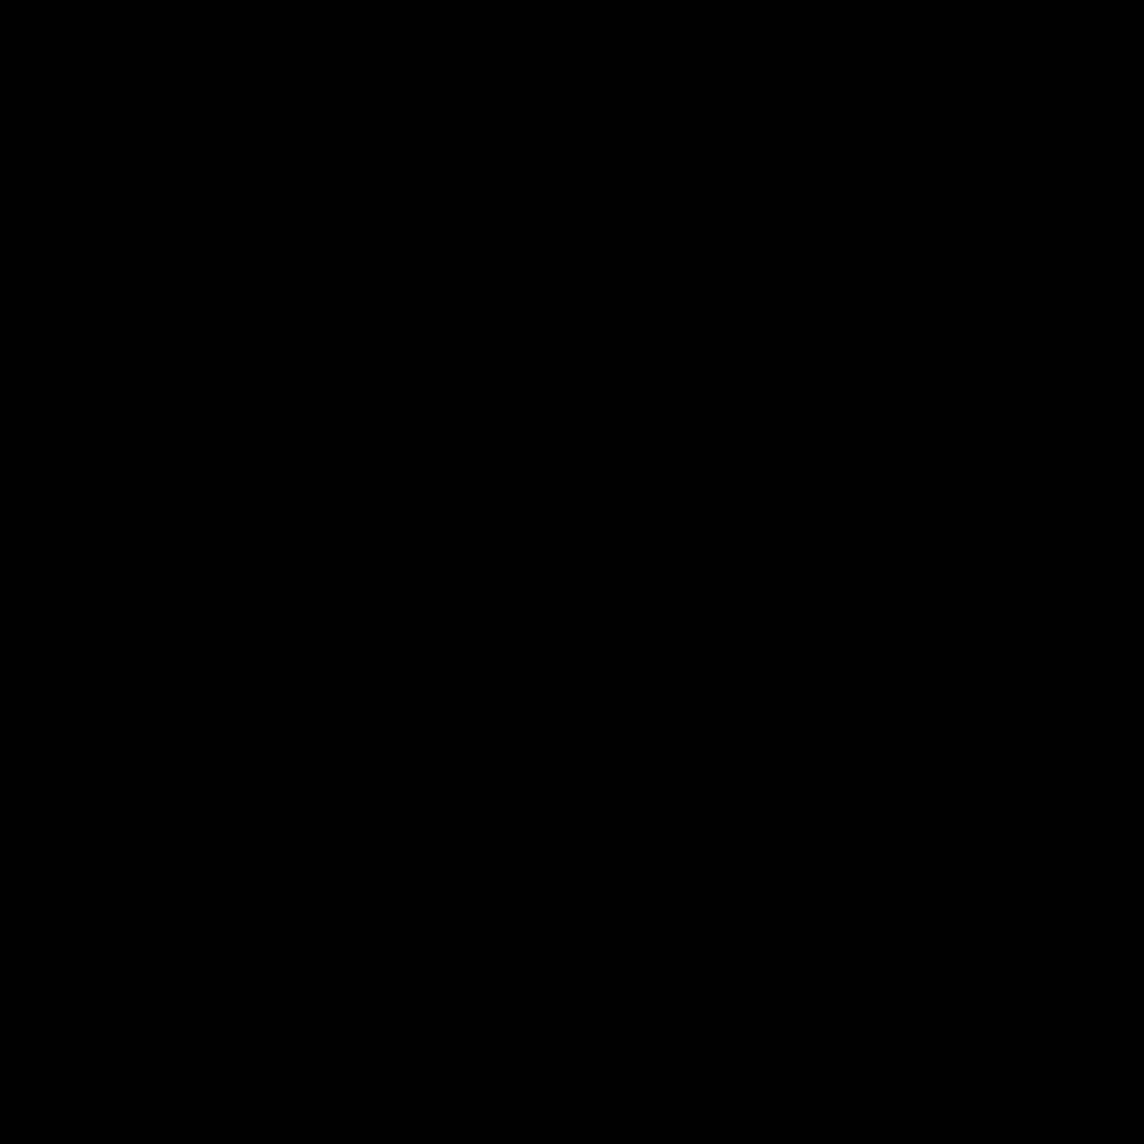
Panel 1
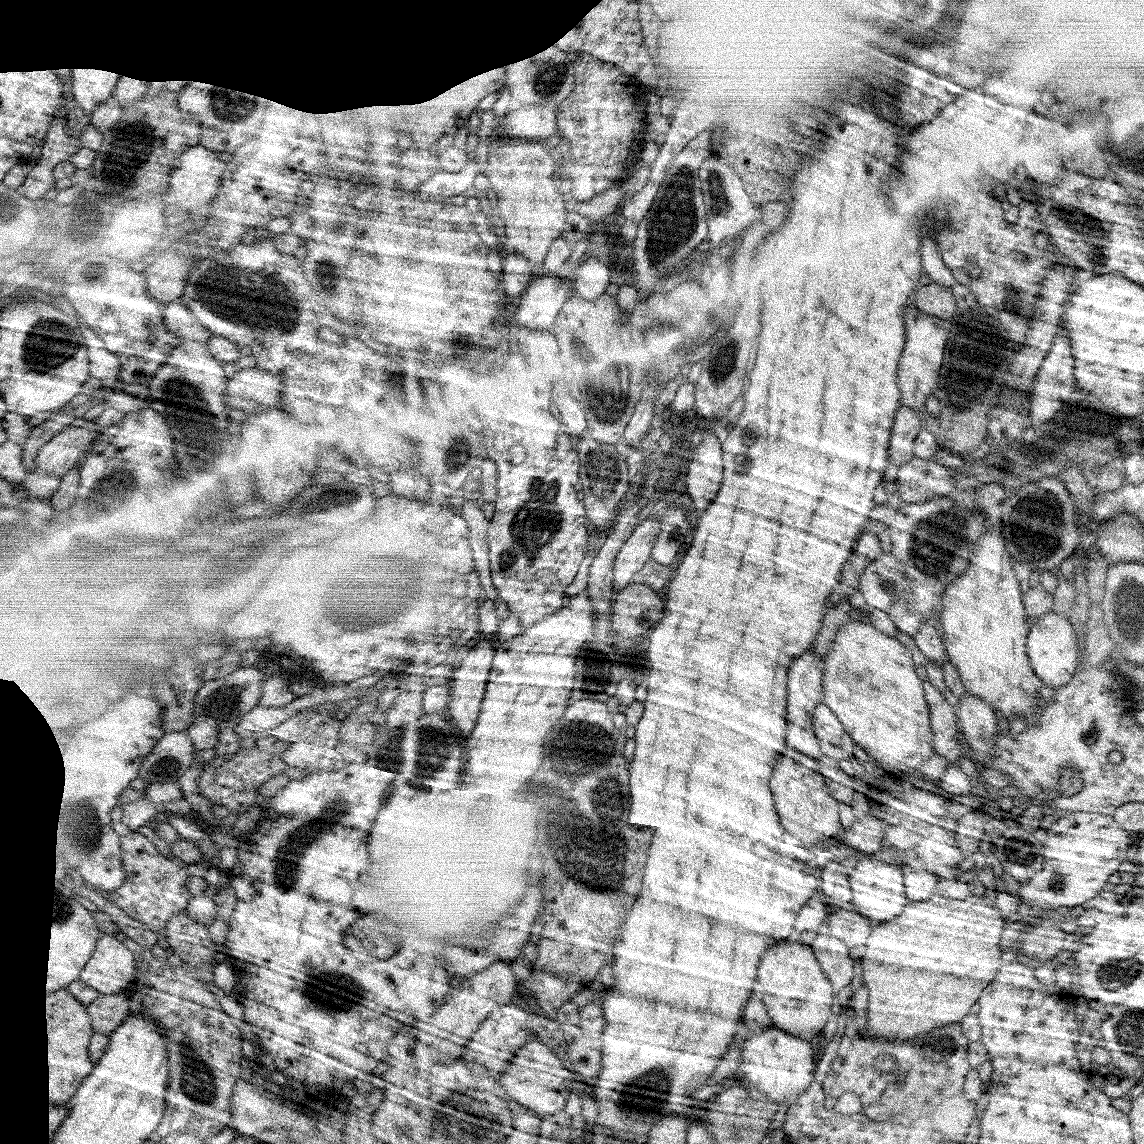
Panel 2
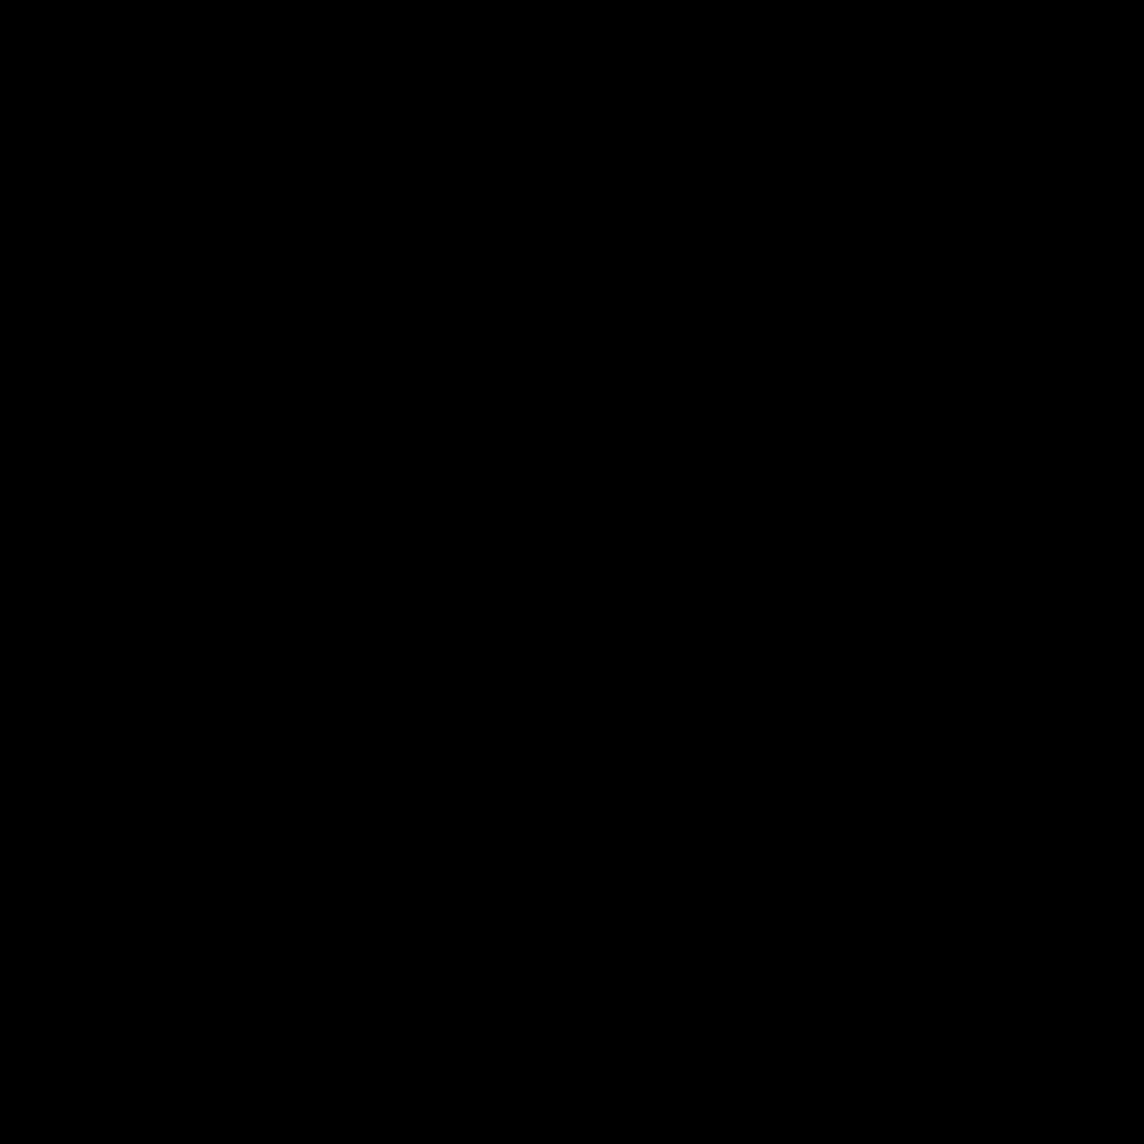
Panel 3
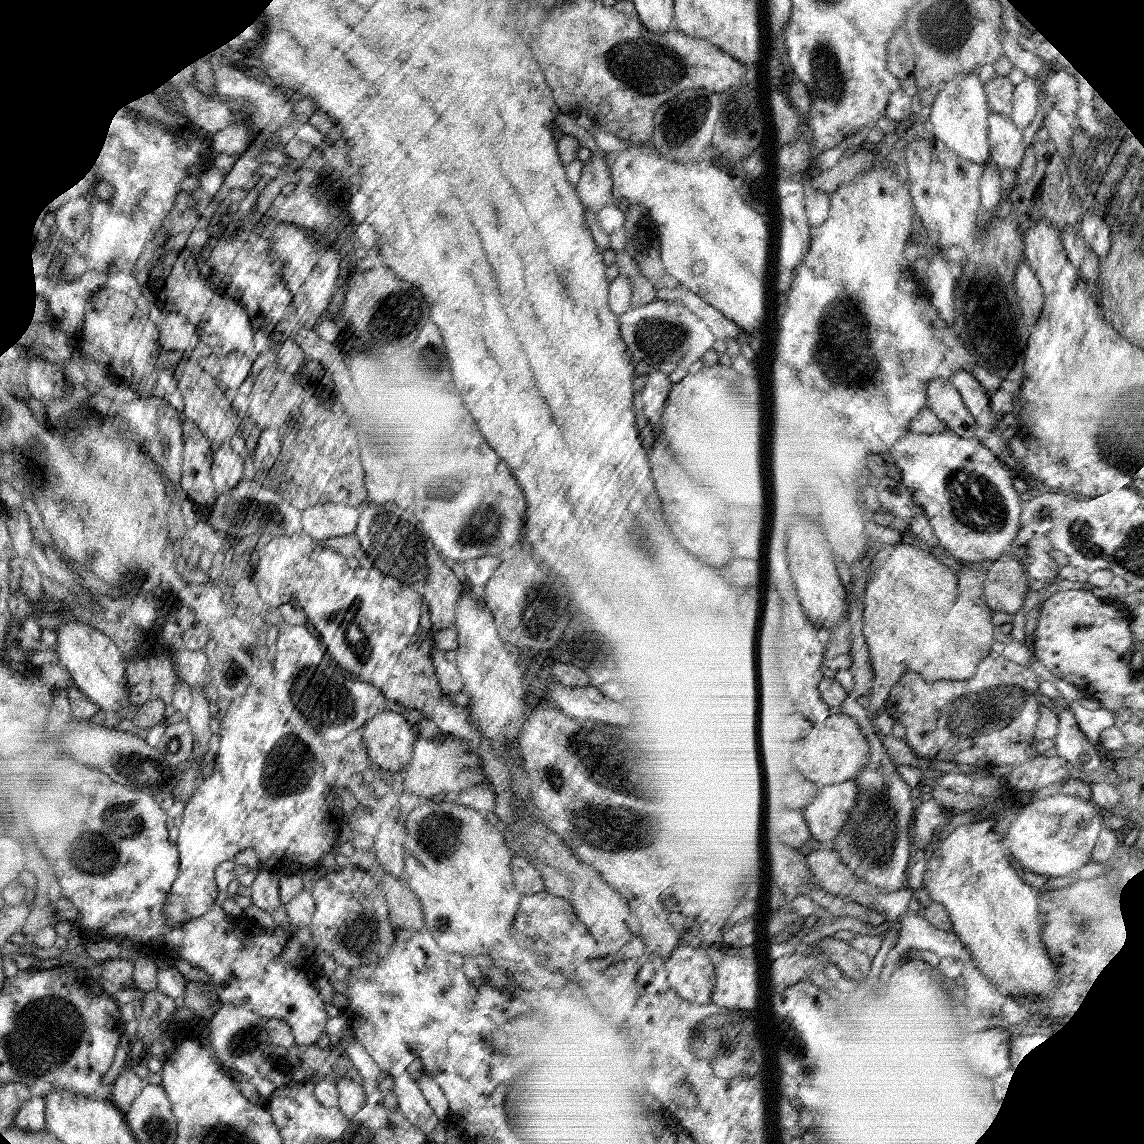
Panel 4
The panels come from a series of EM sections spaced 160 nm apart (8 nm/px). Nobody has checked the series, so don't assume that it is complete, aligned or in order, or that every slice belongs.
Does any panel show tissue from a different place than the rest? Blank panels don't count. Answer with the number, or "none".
none

